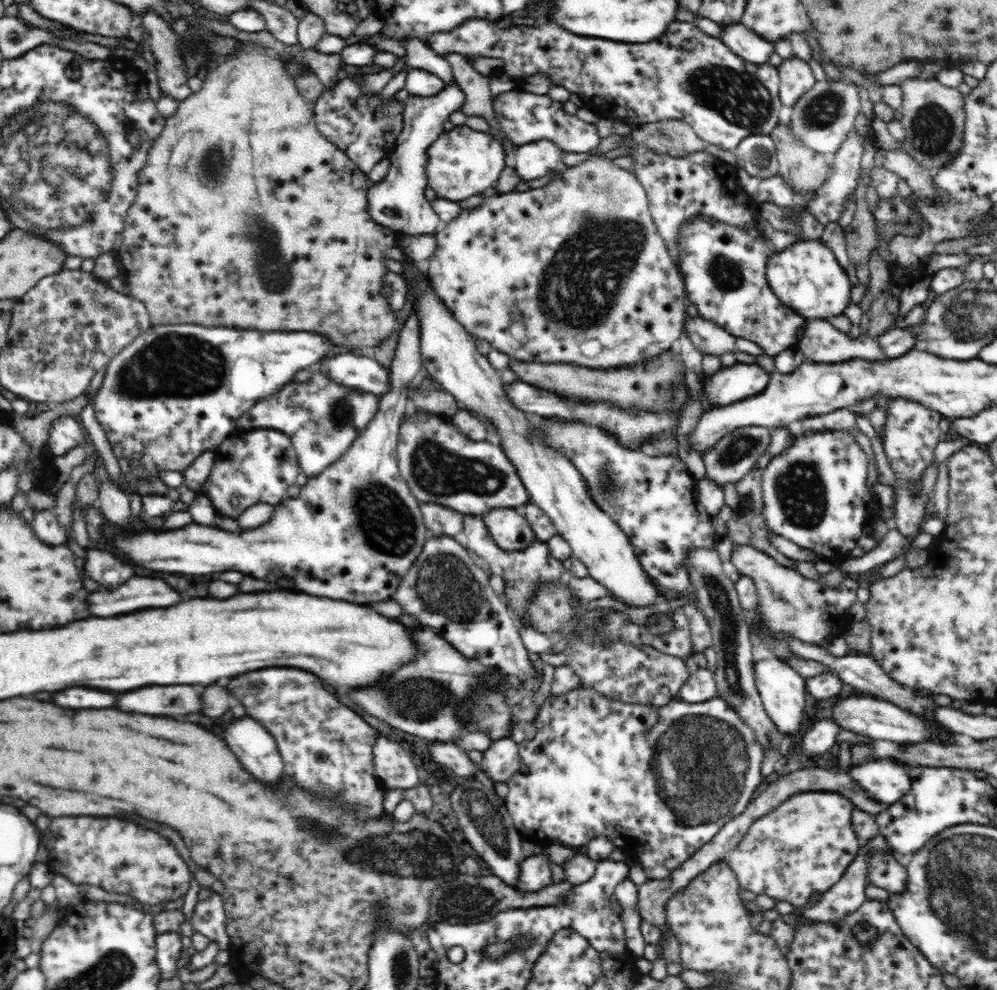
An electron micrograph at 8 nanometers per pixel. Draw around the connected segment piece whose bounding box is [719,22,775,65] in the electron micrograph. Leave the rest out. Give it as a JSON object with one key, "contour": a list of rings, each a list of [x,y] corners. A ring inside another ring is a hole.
{"contour":[[[742,22],[721,26],[719,39],[734,54],[752,64],[768,63],[769,56],[775,52],[775,45],[764,40]]]}

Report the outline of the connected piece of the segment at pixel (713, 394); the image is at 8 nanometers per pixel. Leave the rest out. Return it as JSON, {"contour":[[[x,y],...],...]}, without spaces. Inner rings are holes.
{"contour":[[[737,363],[729,368],[722,367],[711,377],[704,374],[701,381],[702,403],[704,410],[714,409],[716,407],[732,405],[746,398],[761,394],[770,383],[770,373],[765,372],[759,365],[748,363]]]}

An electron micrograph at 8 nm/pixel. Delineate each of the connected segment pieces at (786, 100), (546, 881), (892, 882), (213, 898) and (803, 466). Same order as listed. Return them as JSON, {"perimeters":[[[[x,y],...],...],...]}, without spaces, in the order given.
{"perimeters":[[[[799,56],[783,60],[777,69],[780,77],[779,98],[786,106],[793,106],[798,98],[816,84],[812,68]]],[[[532,855],[526,857],[520,864],[520,876],[515,884],[515,889],[520,892],[536,892],[544,886],[552,884],[552,871],[546,855]]],[[[876,851],[868,857],[867,880],[891,893],[898,893],[907,884],[907,868],[901,866],[892,854]]],[[[208,887],[200,888],[197,905],[189,921],[196,933],[217,942],[220,951],[230,949],[224,914],[224,903],[219,895]]],[[[824,430],[818,434],[801,434],[794,438],[794,444],[780,456],[772,458],[761,474],[763,515],[767,527],[774,534],[798,544],[800,548],[813,550],[825,558],[832,554],[850,554],[858,546],[858,540],[864,532],[862,526],[871,521],[866,510],[866,502],[873,500],[872,489],[866,485],[868,456],[852,433],[844,430]]]]}

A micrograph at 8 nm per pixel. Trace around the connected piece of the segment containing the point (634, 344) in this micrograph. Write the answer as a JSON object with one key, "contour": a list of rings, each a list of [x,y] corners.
{"contour":[[[603,154],[592,155],[577,166],[568,167],[541,188],[530,188],[524,192],[513,190],[486,197],[479,206],[464,209],[458,218],[439,227],[434,235],[437,248],[424,267],[434,293],[472,337],[489,342],[494,349],[512,360],[544,364],[568,363],[590,369],[617,369],[625,365],[645,364],[664,351],[676,349],[676,342],[683,334],[688,296],[681,273],[674,265],[666,242],[654,224],[646,191],[632,171],[612,163],[612,159]]]}

